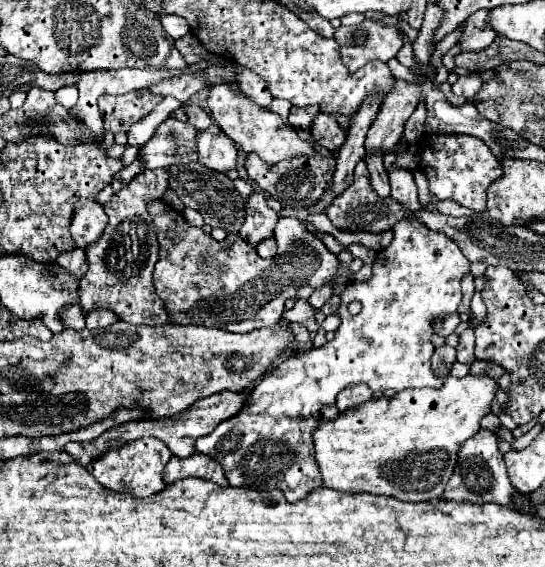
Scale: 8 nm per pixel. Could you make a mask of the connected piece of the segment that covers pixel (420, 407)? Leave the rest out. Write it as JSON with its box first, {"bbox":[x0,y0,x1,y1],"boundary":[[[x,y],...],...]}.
{"bbox":[313,376,497,502],"boundary":[[[447,376],[441,388],[403,390],[393,398],[383,396],[349,408],[333,420],[325,420],[321,416],[317,428],[313,430],[313,452],[323,478],[323,486],[347,494],[385,494],[405,502],[437,500],[443,494],[457,462],[457,446],[477,434],[481,428],[481,418],[491,412],[489,404],[495,396],[495,390],[497,380],[487,376]]]}

